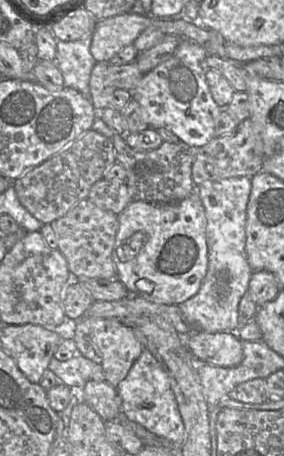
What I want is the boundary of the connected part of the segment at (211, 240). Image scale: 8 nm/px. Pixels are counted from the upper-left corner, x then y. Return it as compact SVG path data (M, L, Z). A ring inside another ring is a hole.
M234 177L208 181L196 186L195 193L201 200L207 219L206 238L208 248L208 268L199 291L178 305L183 317L193 330L217 333L235 332L240 326L238 306L242 296L249 290L249 281L253 273L246 255L246 218L247 204L251 192L251 177Z

